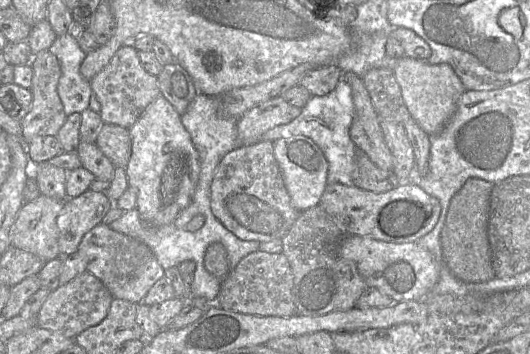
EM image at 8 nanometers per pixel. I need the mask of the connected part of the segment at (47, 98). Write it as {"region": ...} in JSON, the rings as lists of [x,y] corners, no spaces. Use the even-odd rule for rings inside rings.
{"region":[[[49,50],[35,54],[30,62],[33,69],[31,108],[27,115],[20,121],[22,126],[22,140],[27,145],[37,136],[57,136],[60,128],[66,121],[64,106],[57,92],[61,76],[61,67],[58,59]]]}

